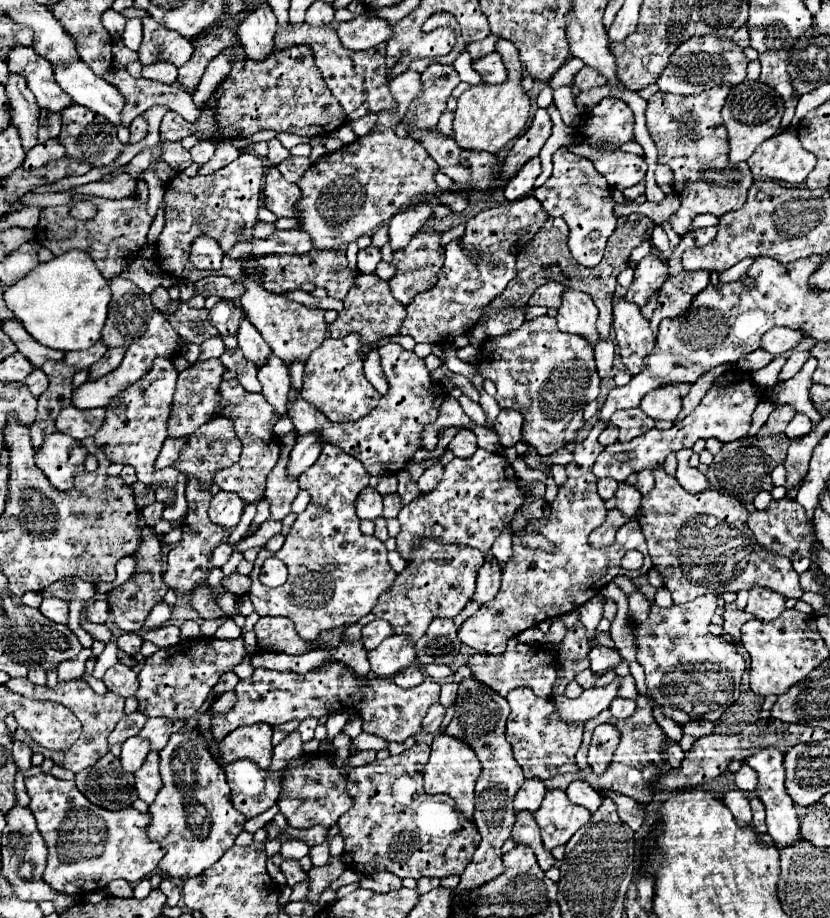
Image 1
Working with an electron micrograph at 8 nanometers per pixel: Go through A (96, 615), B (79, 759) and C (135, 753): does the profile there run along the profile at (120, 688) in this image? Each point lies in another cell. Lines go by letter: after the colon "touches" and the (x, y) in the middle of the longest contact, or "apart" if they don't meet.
A: apart
B: touches (117, 693)
C: apart

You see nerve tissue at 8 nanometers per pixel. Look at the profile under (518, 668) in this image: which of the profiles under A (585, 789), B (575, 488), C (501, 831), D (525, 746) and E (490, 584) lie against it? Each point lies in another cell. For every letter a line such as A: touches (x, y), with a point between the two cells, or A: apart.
A: apart
B: touches (491, 654)
C: touches (488, 687)
D: touches (531, 689)
E: apart

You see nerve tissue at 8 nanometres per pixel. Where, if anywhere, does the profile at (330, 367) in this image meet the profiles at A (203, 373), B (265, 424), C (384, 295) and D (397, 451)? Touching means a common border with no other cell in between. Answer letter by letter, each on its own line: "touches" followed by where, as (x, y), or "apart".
A: apart
B: apart
C: touches (359, 339)
D: touches (330, 419)

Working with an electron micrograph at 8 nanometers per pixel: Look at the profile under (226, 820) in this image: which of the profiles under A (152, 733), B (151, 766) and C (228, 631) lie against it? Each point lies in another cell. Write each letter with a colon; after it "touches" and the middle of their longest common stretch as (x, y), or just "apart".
A: touches (169, 738)
B: touches (160, 778)
C: apart

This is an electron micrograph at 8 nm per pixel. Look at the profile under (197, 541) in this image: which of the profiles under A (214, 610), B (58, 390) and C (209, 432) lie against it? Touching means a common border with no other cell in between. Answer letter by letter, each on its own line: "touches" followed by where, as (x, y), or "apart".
A: touches (197, 585)
B: apart
C: touches (198, 480)

